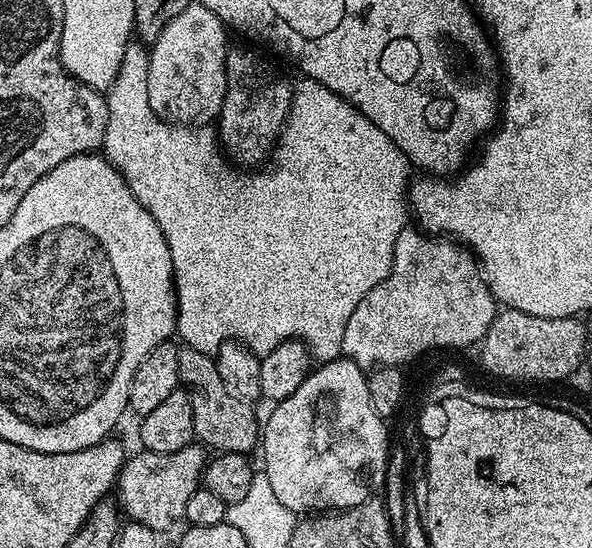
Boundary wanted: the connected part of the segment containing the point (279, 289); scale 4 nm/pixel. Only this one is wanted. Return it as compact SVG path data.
M130 40L129 46L123 51L123 63L119 63L119 73L115 75L107 91L109 114L103 153L123 175L135 199L139 199L139 203L143 203L151 219L159 223L163 239L167 239L173 264L173 288L177 290L176 336L181 336L185 340L182 342L188 348L210 355L216 354L224 341L242 341L248 349L258 355L275 351L275 347L279 347L281 341L302 341L318 362L337 360L342 356L343 331L347 331L347 319L351 319L355 307L363 303L363 295L367 295L371 287L383 283L393 269L395 239L399 239L399 235L407 228L405 213L407 217L407 194L411 184L409 160L403 155L403 151L399 151L399 147L395 147L391 139L387 139L387 135L383 135L383 131L379 131L379 127L375 127L375 123L371 123L371 119L367 119L367 115L363 115L354 105L335 95L335 91L323 87L323 83L302 76L301 82L293 85L293 98L289 115L285 119L285 128L281 130L281 136L278 137L271 154L273 170L268 173L265 167L261 167L256 171L242 171L227 160L219 144L218 134L212 128L164 121L155 115L155 111L151 111L145 82L145 66L148 60L149 49L140 40Z

